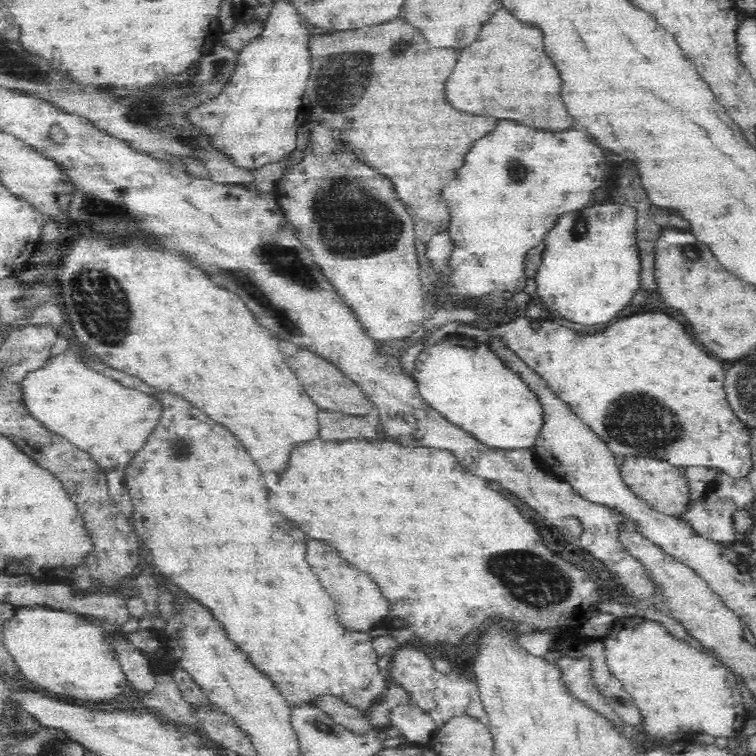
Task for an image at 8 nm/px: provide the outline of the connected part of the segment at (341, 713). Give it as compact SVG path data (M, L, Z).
M322 696L314 705L328 713L336 724L354 734L368 734L375 729L374 723L368 719L365 712L348 706L336 696Z

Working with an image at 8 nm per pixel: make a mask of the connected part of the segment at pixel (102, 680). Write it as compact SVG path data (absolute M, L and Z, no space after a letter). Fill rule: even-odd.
M15 607L15 613L4 621L3 643L9 648L10 655L18 664L24 680L30 680L34 686L42 688L48 696L60 694L70 700L92 700L106 702L120 694L128 686L125 674L116 660L114 651L107 645L102 628L88 617L80 613L71 613L61 609L46 607Z

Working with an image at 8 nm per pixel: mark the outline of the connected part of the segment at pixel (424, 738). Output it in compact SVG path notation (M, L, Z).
M414 704L396 706L388 716L390 726L396 726L402 738L412 745L425 747L437 731L432 716Z

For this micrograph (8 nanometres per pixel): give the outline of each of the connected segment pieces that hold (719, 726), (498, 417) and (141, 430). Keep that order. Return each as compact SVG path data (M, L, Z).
M641 615L617 619L611 632L602 641L607 667L632 696L641 716L640 727L650 738L662 741L668 734L681 733L686 733L687 737L700 733L716 738L736 738L737 732L744 727L744 700L742 692L736 687L734 676L730 676L730 672L726 672L716 658L670 636L668 630L657 621L642 618Z
M457 332L452 333L442 342L423 349L416 359L411 377L428 406L480 443L507 451L530 449L534 446L543 423L542 407L527 385L514 371L506 367L488 348L486 342L474 342L472 338L460 338Z
M70 350L54 354L48 364L30 372L24 380L26 406L36 420L44 422L50 430L66 436L74 446L86 450L107 475L107 483L114 504L126 517L133 513L132 499L125 482L126 466L144 448L146 440L162 418L162 404L146 392L126 388L124 384L86 368Z

